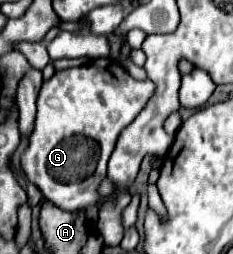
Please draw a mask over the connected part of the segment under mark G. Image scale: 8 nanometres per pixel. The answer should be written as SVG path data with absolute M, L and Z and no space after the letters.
M98 58L78 68L58 70L50 80L42 82L36 100L38 112L34 130L28 138L28 146L20 156L20 164L26 178L42 190L46 200L54 200L54 204L60 204L60 208L66 210L102 208L104 198L98 194L98 186L106 178L106 164L114 150L116 138L120 130L128 126L144 110L148 100L154 96L154 90L156 90L154 82L134 80L112 58Z

